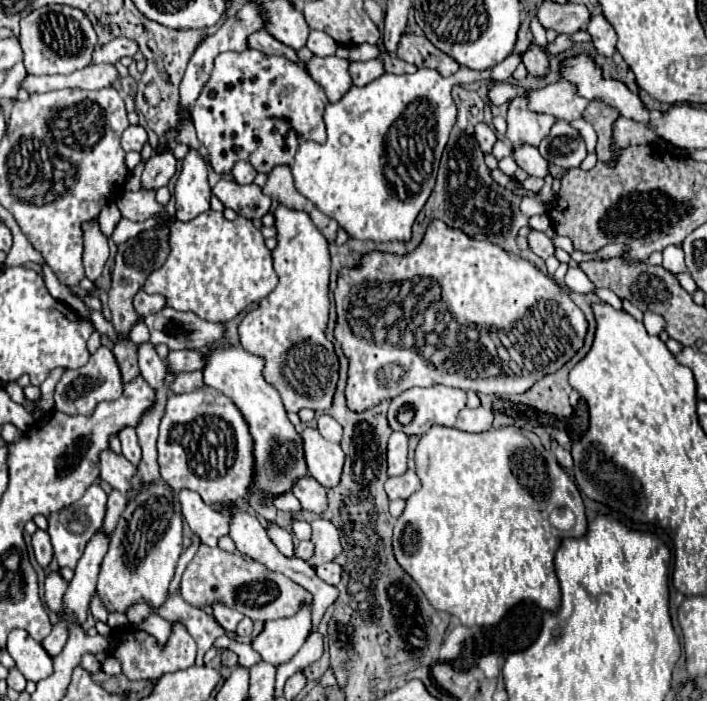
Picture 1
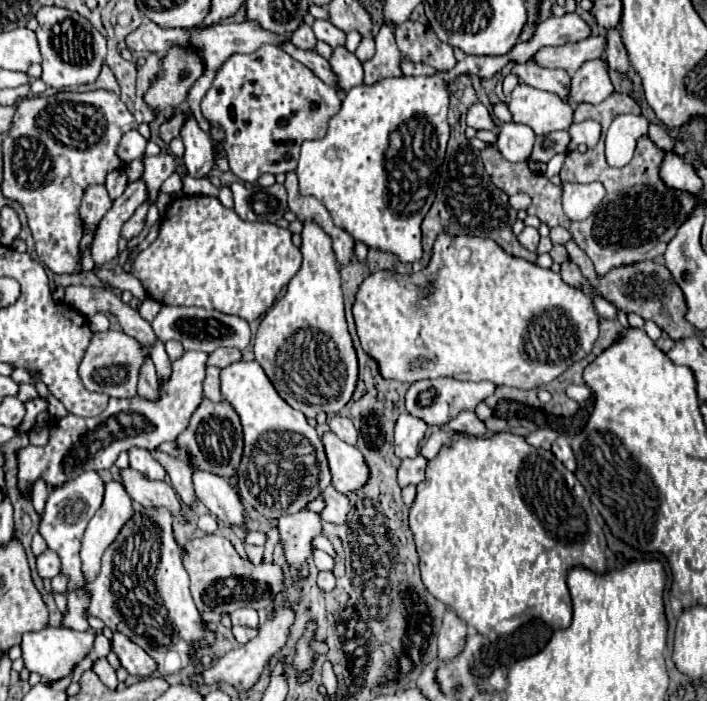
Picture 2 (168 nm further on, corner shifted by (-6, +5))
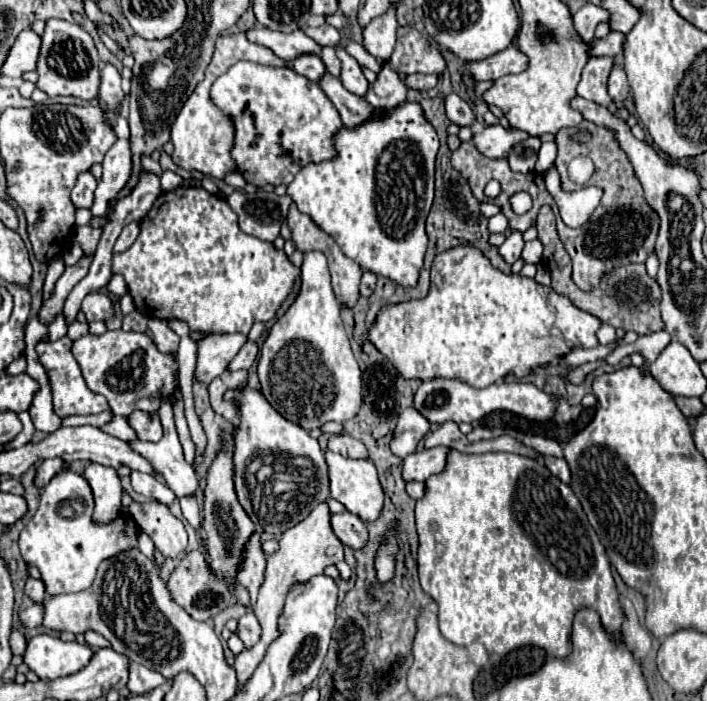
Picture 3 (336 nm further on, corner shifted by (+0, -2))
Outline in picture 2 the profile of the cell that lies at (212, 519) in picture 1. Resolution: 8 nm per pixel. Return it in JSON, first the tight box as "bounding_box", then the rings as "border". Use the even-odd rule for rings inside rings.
{"bounding_box":[150,450,196,506],"border":[[[150,450],[150,454],[164,466],[164,470],[170,476],[170,484],[178,492],[182,502],[190,506],[192,500],[196,498],[192,492],[192,470],[190,470],[190,466],[184,460],[174,458],[162,450]]]}

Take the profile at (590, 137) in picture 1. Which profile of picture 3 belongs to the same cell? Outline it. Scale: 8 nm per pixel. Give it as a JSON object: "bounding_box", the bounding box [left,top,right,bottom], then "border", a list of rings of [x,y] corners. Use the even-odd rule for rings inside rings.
{"bounding_box":[536,141,558,173],"border":[[[550,141],[550,143],[544,143],[544,145],[540,147],[540,153],[538,153],[536,171],[538,171],[538,173],[544,173],[544,171],[548,171],[548,169],[554,165],[556,153],[558,153],[558,147],[556,147],[556,143],[554,143],[554,141]]]}

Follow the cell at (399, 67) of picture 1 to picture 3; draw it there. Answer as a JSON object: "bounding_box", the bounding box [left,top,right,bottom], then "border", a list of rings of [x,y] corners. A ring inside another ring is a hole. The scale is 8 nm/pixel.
{"bounding_box":[404,73,438,91],"border":[[[414,73],[414,75],[406,75],[404,77],[404,85],[408,89],[418,89],[418,91],[434,89],[436,81],[438,81],[436,75],[422,75],[422,73]]]}

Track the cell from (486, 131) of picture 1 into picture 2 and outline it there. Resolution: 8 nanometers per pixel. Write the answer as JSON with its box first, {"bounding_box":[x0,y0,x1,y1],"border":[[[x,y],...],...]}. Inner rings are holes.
{"bounding_box":[466,102,496,130],"border":[[[476,102],[476,104],[472,104],[472,106],[468,108],[468,112],[466,112],[466,124],[472,126],[472,128],[476,128],[476,130],[480,130],[480,128],[484,128],[484,130],[494,130],[494,128],[496,128],[494,120],[490,118],[490,112],[488,112],[486,106],[480,104],[480,102]]]}

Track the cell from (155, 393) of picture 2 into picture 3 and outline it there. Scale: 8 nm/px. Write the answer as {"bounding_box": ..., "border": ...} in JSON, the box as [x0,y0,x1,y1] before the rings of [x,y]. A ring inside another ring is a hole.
{"bounding_box":[128,411,162,441],"border":[[[134,411],[128,417],[128,421],[142,441],[160,441],[162,439],[162,425],[160,425],[160,419],[156,413],[150,415],[146,411]]]}

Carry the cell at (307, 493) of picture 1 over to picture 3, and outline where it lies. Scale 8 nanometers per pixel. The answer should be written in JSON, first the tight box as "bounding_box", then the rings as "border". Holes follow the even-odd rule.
{"bounding_box":[330,511,368,549],"border":[[[344,511],[344,513],[336,513],[330,517],[330,525],[334,535],[348,547],[352,549],[360,549],[364,547],[366,539],[368,539],[368,531],[364,527],[364,523],[360,521],[358,515]]]}

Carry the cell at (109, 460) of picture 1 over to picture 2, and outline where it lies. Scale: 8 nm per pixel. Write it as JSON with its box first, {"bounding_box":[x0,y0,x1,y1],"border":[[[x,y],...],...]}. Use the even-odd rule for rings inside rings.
{"bounding_box":[122,468,182,516],"border":[[[126,468],[122,470],[122,484],[130,498],[144,508],[168,508],[172,516],[182,514],[182,504],[174,492],[174,488],[166,482],[144,480],[140,472]]]}

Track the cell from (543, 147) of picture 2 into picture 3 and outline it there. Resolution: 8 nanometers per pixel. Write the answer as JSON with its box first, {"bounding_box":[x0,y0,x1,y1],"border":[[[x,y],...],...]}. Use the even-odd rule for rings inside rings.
{"bounding_box":[508,137,542,173],"border":[[[528,137],[520,145],[516,145],[512,149],[512,153],[508,155],[508,161],[510,161],[512,171],[518,171],[518,173],[534,173],[536,171],[534,167],[536,167],[540,145],[542,145],[540,137]]]}

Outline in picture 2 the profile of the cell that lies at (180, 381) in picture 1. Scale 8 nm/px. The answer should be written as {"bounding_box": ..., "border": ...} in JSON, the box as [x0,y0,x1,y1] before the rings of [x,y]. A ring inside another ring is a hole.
{"bounding_box":[204,366,222,402],"border":[[[208,366],[206,370],[206,380],[204,380],[204,396],[212,402],[222,402],[220,394],[220,368]]]}

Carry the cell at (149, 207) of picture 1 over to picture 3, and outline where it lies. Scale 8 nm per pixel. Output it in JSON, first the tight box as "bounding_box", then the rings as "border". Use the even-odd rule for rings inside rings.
{"bounding_box":[114,223,140,253],"border":[[[130,223],[122,229],[116,245],[114,245],[114,253],[120,253],[120,251],[126,251],[138,237],[138,231],[140,231],[140,225],[138,223]]]}

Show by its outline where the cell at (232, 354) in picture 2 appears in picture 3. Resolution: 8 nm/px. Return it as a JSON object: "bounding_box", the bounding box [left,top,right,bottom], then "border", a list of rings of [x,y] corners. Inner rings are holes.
{"bounding_box":[228,343,258,371],"border":[[[244,343],[238,355],[228,363],[228,371],[238,371],[238,369],[248,369],[258,357],[258,347],[256,343]]]}

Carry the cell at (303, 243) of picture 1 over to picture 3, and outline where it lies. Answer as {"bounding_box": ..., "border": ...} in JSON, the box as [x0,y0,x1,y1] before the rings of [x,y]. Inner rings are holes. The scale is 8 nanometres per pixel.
{"bounding_box":[258,251,362,431],"border":[[[320,251],[304,253],[300,279],[302,283],[300,283],[300,291],[296,299],[286,309],[286,313],[272,325],[272,329],[268,329],[266,333],[266,339],[258,355],[258,377],[262,385],[262,395],[268,399],[268,403],[282,417],[310,431],[310,429],[320,427],[326,421],[344,423],[356,417],[362,405],[362,373],[352,355],[352,349],[350,349],[350,343],[342,325],[340,303],[334,297],[334,291],[330,285],[330,271],[328,271],[326,255],[322,255]]]}

